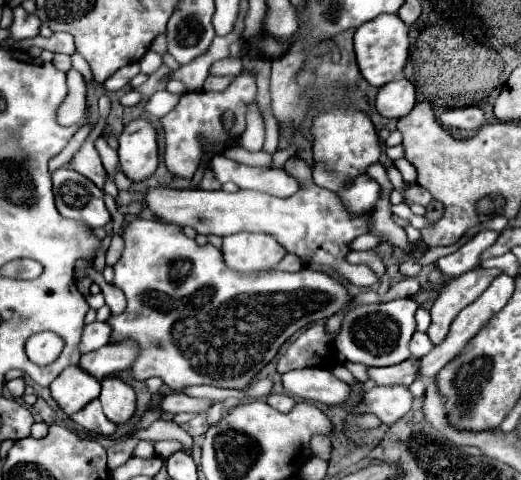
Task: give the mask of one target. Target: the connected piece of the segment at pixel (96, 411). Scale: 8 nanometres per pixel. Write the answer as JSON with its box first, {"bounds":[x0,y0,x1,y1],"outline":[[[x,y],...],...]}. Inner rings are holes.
{"bounds":[71,399,117,437],"outline":[[[97,399],[91,401],[91,403],[89,403],[85,409],[81,409],[79,413],[75,413],[71,419],[73,419],[75,423],[79,423],[81,427],[93,431],[93,433],[107,435],[107,437],[111,437],[111,435],[115,433],[115,429],[117,429],[117,425],[111,423],[111,421],[103,415],[101,403],[99,403]]]}

